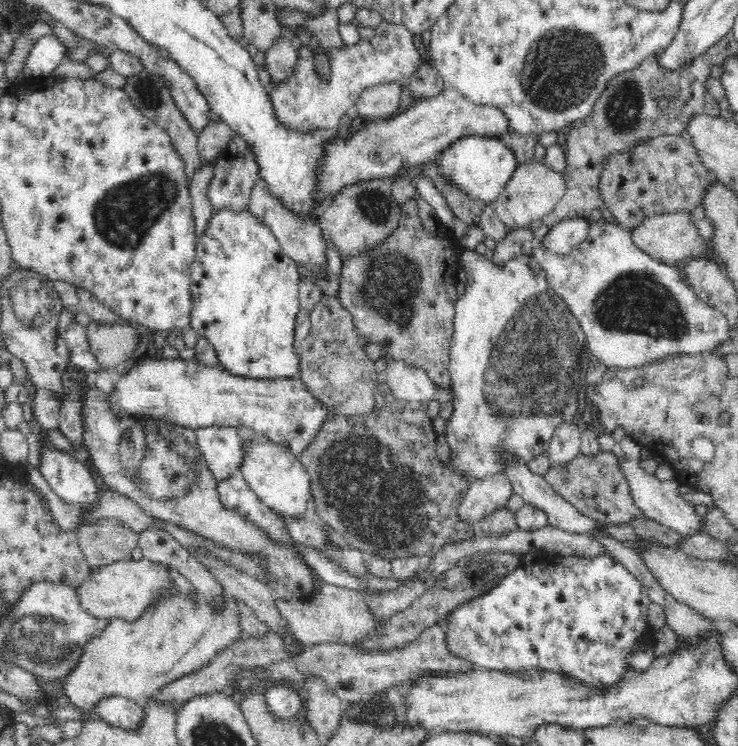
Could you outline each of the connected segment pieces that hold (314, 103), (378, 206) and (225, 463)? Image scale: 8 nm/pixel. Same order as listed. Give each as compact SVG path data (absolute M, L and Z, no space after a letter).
M382 21L374 29L374 36L370 40L360 39L355 45L326 51L331 62L330 78L322 79L314 71L310 49L300 49L294 76L278 86L270 85L269 96L280 123L299 130L338 130L340 120L355 106L362 92L369 87L376 88L408 80L424 62L421 51L416 48L413 32L403 24L388 21Z
M372 179L348 184L332 196L332 204L322 212L318 224L322 234L332 240L342 262L348 257L364 253L382 244L399 224L400 207L392 196L391 183L387 179Z
M206 427L195 429L195 447L213 472L215 479L222 480L238 473L242 440L252 432L232 427Z

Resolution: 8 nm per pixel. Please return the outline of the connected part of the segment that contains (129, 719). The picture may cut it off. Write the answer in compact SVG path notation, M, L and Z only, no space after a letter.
M113 695L101 699L92 710L92 715L100 717L112 726L134 730L140 724L140 718L144 716L137 702L122 696Z

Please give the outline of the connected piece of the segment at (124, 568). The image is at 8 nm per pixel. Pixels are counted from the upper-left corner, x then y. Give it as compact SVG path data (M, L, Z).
M128 559L93 568L91 574L75 590L82 609L95 618L133 622L159 595L168 593L172 588L167 565L147 559Z

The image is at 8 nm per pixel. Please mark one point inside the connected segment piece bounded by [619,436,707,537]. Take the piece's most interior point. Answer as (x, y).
(661, 501)

